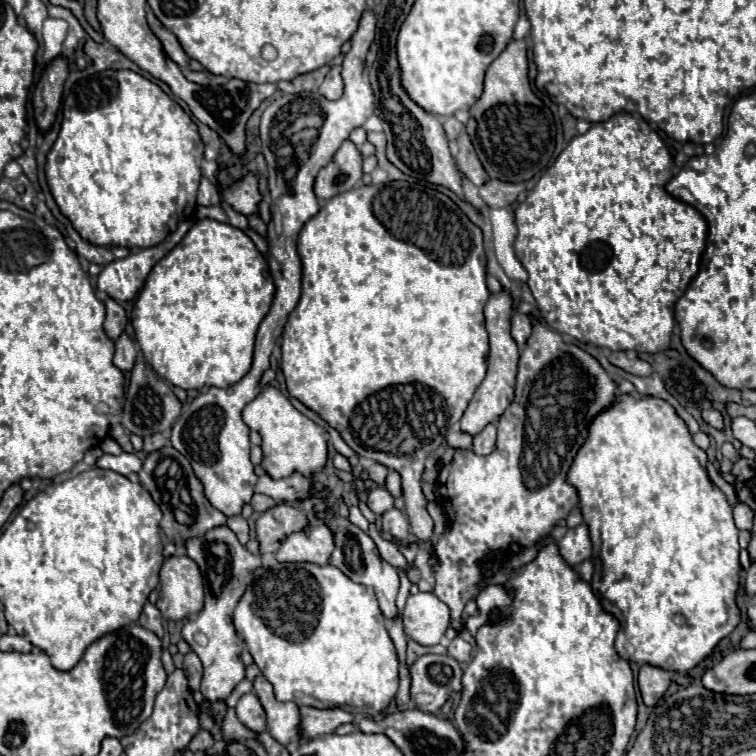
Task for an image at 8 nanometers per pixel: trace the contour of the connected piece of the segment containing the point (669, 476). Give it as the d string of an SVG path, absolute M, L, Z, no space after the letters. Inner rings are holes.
M624 394L624 396L618 396L612 408L604 410L598 418L594 418L594 422L590 424L588 442L580 448L568 472L568 482L576 486L580 504L590 504L592 510L596 510L600 518L600 534L602 534L600 596L606 602L612 602L616 606L616 608L606 608L606 610L612 612L620 620L622 628L616 636L616 652L628 662L652 664L666 672L688 672L694 666L698 666L716 648L716 644L722 638L726 638L740 622L740 608L736 606L736 592L740 586L740 572L742 572L742 566L738 562L738 552L740 552L738 528L734 526L732 506L728 504L724 492L714 488L704 466L706 466L706 452L692 442L688 428L684 426L684 422L678 418L676 410L668 402L650 398L650 396L636 400L636 396Z

